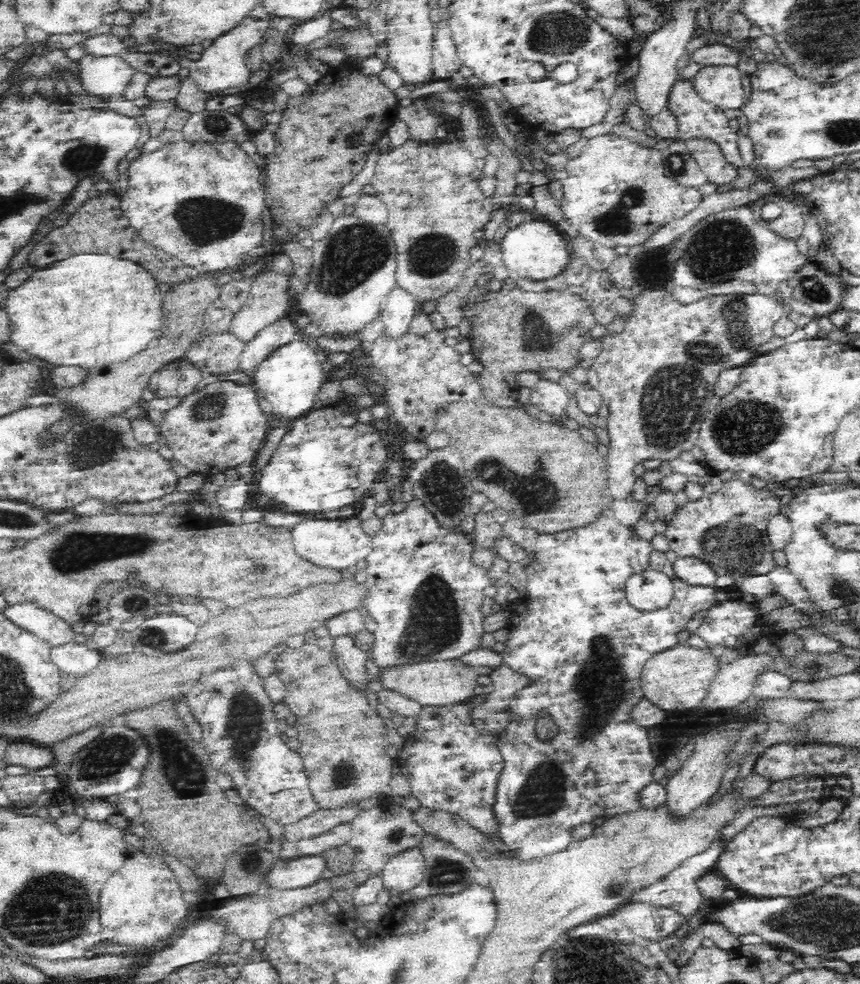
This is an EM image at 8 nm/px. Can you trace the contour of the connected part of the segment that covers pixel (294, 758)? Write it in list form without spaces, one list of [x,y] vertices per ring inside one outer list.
[[[234,662],[221,667],[213,674],[200,678],[185,694],[192,716],[198,720],[203,730],[203,743],[212,766],[221,773],[229,774],[238,796],[259,815],[280,824],[292,824],[310,816],[319,808],[308,787],[308,777],[300,754],[291,750],[282,740],[278,730],[278,718],[274,715],[274,705],[265,691],[264,680],[255,673],[252,662]]]

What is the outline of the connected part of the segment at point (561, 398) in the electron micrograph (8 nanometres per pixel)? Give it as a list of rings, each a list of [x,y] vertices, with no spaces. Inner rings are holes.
[[[541,379],[532,389],[530,404],[540,411],[556,417],[566,417],[569,393],[560,383]]]

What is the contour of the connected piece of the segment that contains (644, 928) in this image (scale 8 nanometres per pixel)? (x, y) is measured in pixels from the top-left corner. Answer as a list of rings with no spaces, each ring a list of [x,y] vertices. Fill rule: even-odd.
[[[644,902],[628,903],[611,915],[622,920],[636,936],[642,936],[642,940],[648,938],[648,941],[660,942],[683,924],[682,916],[676,910]]]

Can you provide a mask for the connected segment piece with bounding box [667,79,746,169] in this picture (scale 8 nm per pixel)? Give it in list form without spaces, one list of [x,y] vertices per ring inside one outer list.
[[[680,79],[674,83],[670,91],[667,107],[674,112],[678,119],[677,140],[686,140],[688,138],[710,138],[716,144],[721,146],[721,151],[726,160],[736,166],[736,168],[744,168],[746,164],[738,151],[738,134],[735,135],[728,125],[728,118],[724,115],[724,111],[709,102],[706,102],[693,88],[691,79]]]

